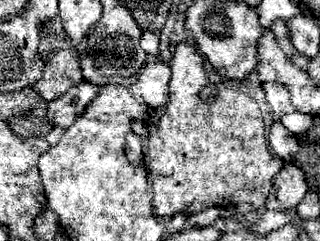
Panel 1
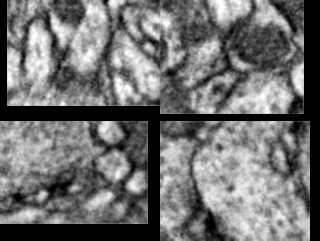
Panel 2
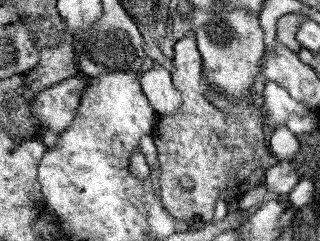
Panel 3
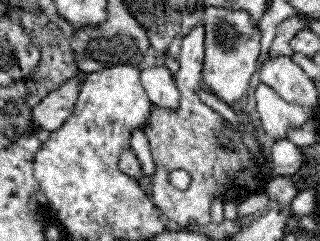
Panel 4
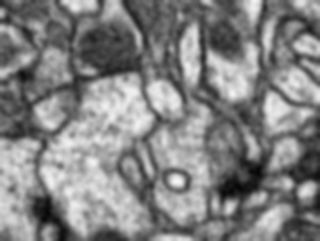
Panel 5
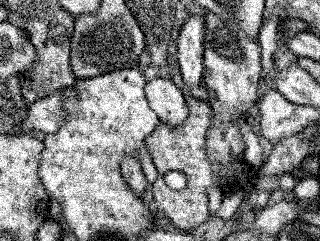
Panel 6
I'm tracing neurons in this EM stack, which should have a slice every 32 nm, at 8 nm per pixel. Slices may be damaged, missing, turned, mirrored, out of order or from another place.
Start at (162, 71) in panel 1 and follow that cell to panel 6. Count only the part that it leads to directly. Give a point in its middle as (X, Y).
(170, 104)

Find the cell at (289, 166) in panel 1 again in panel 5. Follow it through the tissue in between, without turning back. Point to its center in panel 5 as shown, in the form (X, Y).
(285, 183)

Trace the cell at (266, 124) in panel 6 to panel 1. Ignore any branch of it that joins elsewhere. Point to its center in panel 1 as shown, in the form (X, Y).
(277, 97)

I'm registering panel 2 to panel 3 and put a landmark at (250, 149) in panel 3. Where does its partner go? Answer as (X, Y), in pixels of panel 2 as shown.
(74, 137)

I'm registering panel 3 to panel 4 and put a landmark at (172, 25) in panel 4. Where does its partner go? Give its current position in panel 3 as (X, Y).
(162, 25)

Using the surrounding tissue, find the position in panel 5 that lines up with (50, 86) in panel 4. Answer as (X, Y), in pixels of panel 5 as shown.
(49, 85)

